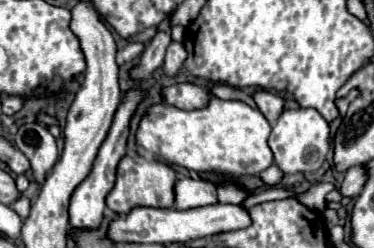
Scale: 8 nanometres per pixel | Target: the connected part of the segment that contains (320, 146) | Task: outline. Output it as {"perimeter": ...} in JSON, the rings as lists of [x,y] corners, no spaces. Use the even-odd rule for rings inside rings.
{"perimeter":[[[314,108],[284,110],[272,128],[268,144],[274,152],[274,162],[282,168],[284,174],[316,172],[324,164],[326,154],[330,150],[330,124]],[[302,154],[304,154],[304,160],[302,160]]]}

